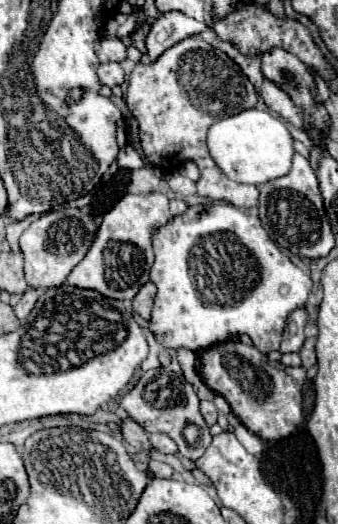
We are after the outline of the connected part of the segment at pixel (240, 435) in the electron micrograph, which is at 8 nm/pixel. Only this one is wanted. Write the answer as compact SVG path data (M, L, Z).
M239 424L233 432L235 432L237 440L243 444L245 450L249 450L249 452L255 454L255 456L259 456L259 454L263 452L263 440L261 440L259 436L255 436L253 432L249 432L243 424Z

